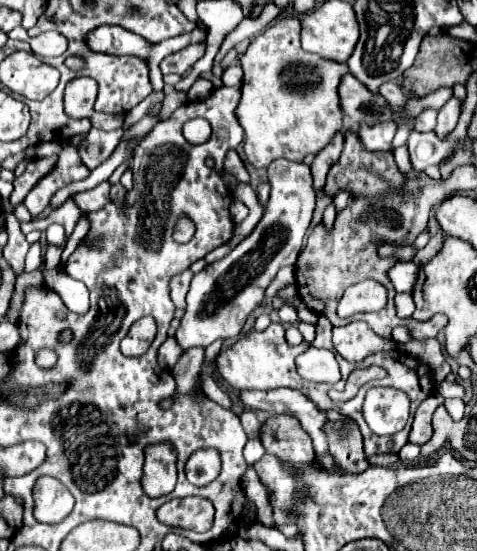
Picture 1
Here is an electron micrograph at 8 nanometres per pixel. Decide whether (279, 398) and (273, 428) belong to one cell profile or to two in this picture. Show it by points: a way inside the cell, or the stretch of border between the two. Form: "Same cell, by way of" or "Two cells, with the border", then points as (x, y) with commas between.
Two cells, with the border (271, 416), (275, 414), (290, 414), (292, 417), (295, 417), (300, 422), (301, 428), (311, 437), (314, 451), (317, 454)

